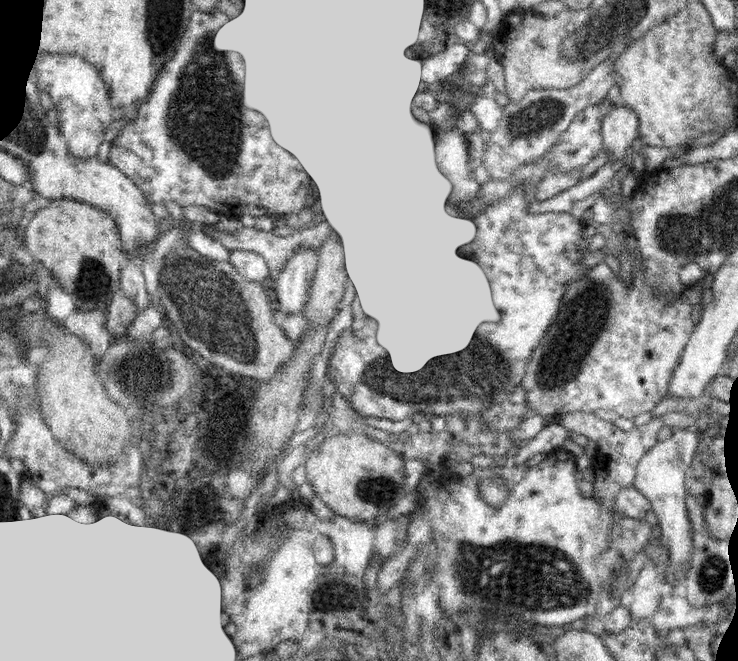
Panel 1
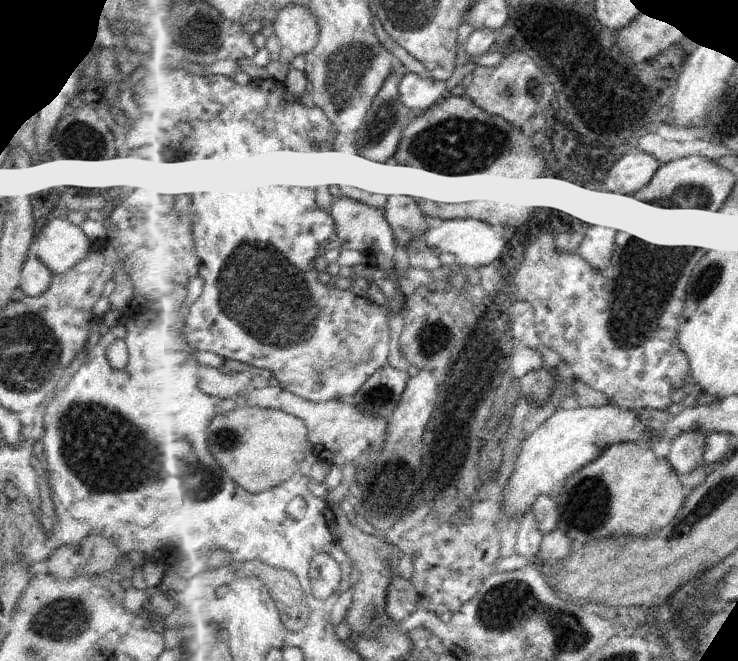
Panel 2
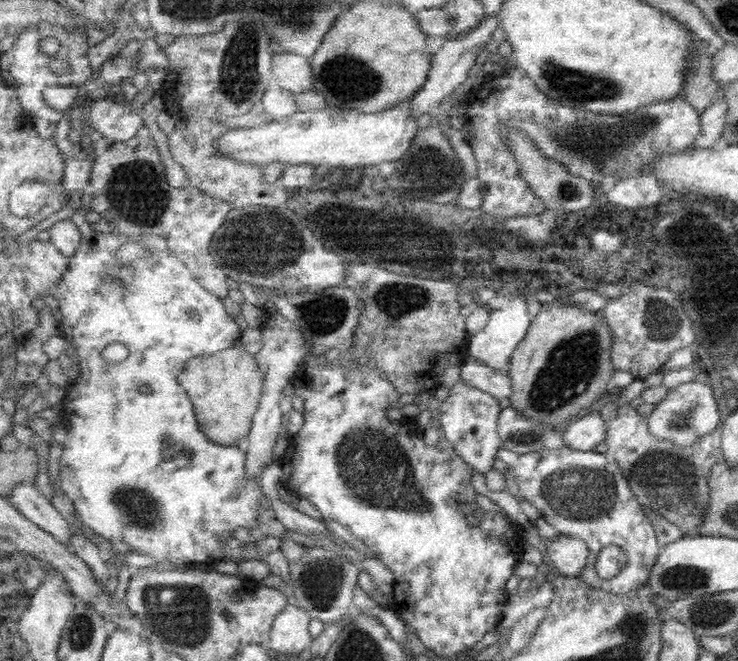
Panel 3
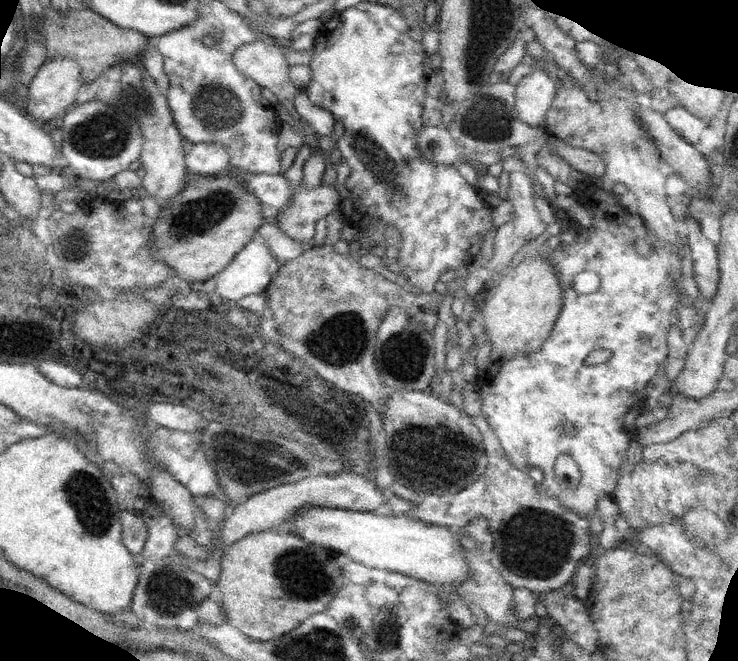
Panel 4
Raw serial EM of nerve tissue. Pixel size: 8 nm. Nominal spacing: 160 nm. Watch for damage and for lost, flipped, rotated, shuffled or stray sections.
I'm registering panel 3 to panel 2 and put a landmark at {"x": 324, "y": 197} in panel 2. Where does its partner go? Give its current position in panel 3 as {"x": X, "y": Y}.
{"x": 479, "y": 457}

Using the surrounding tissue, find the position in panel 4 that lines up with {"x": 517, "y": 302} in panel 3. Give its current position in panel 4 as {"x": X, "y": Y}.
{"x": 209, "y": 309}

